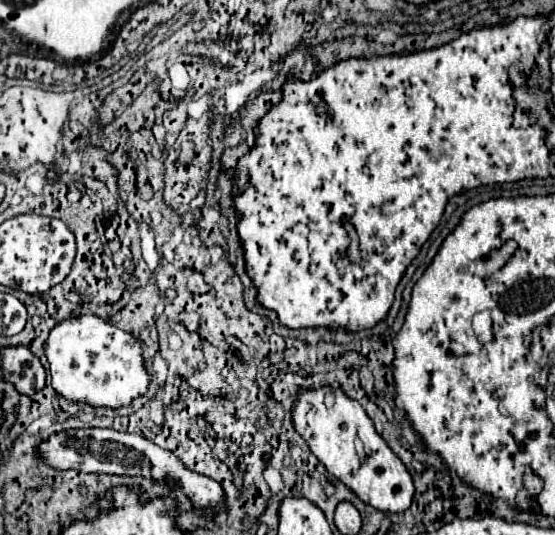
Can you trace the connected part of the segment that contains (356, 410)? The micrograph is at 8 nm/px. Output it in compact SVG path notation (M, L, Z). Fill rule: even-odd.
M324 389L300 391L298 401L292 409L292 421L296 431L308 443L310 451L324 463L328 473L340 479L350 491L354 491L364 503L384 513L404 513L414 497L414 483L404 463L390 451L386 441L376 433L370 417L362 405L348 399L340 389L334 391L332 409L324 407ZM358 447L366 455L366 463L360 465Z

